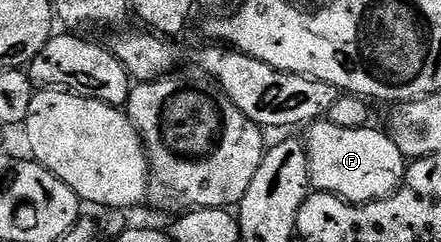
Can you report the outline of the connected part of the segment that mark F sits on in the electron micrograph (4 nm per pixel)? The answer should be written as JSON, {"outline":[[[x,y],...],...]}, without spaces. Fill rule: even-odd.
{"outline":[[[317,121],[307,128],[308,136],[303,136],[302,142],[308,154],[308,181],[313,192],[324,191],[327,195],[336,195],[345,203],[373,203],[400,190],[406,170],[405,157],[398,145],[394,145],[391,135],[383,130],[375,131],[374,127],[342,129],[342,125]]]}

